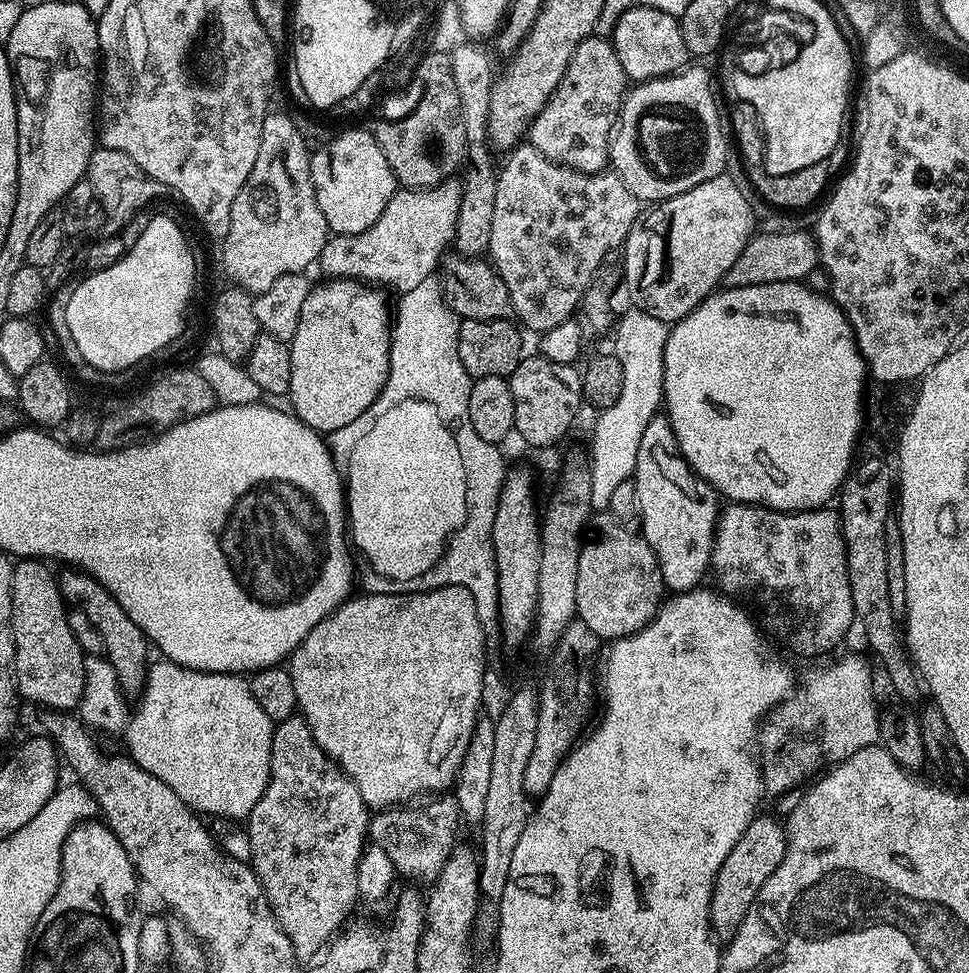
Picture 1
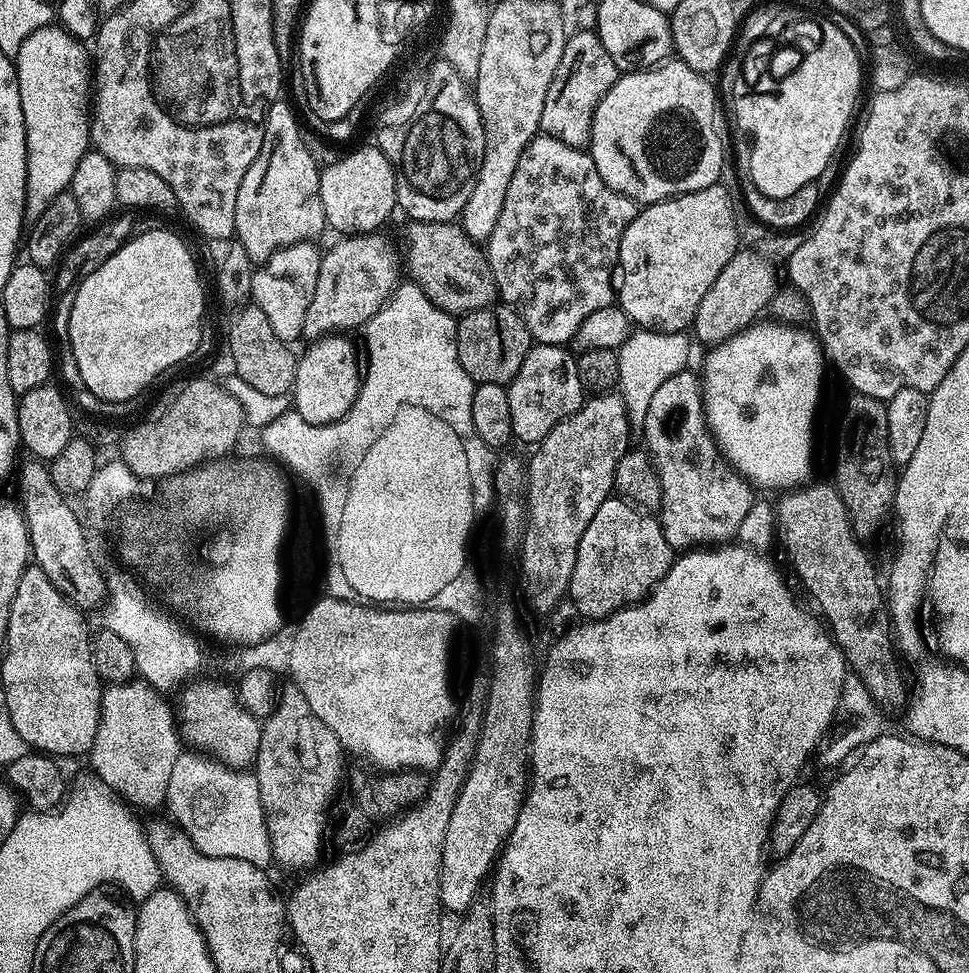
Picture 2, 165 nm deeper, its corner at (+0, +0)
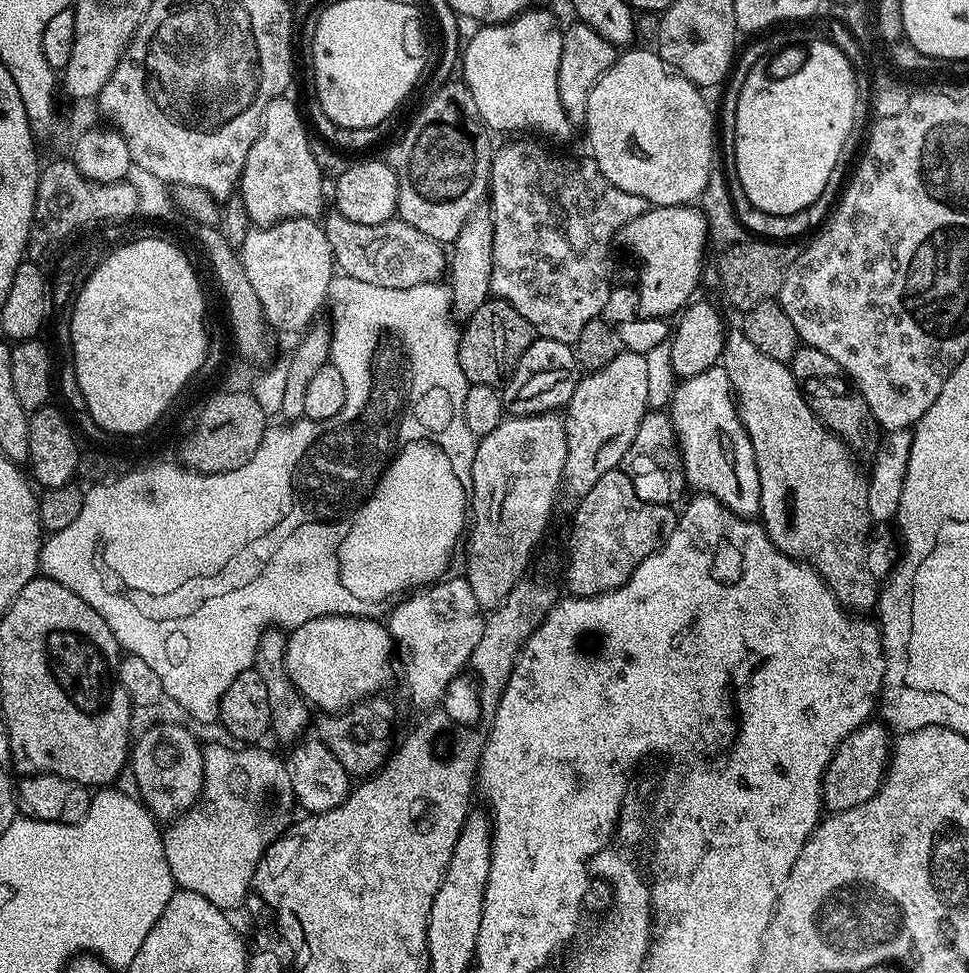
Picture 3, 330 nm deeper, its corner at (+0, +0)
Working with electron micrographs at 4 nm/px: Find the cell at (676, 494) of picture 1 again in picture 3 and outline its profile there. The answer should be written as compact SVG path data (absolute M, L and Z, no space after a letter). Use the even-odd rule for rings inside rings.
M723 366L707 368L702 374L685 376L677 383L670 401L672 425L676 431L676 443L680 463L684 466L684 482L696 494L712 496L736 516L756 518L760 514L760 483L758 466L754 458L754 446L740 420L737 401L734 399L732 383Z

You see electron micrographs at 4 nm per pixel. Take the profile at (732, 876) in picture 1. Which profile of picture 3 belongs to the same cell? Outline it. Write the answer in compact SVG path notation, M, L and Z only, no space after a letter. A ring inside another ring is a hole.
M869 722L860 728L855 728L841 744L836 747L834 754L830 758L830 762L824 771L824 781L822 782L822 804L829 813L845 812L846 810L854 810L854 806L862 806L870 798L874 798L874 794L883 784L885 775L888 771L888 762L890 759L890 735L889 729L880 722Z

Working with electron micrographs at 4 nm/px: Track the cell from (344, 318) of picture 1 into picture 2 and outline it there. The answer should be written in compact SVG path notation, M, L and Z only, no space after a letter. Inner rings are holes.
M344 334L323 337L309 345L308 353L296 362L296 385L290 393L294 411L311 424L338 422L354 406L362 379L362 360L356 357L356 348Z

